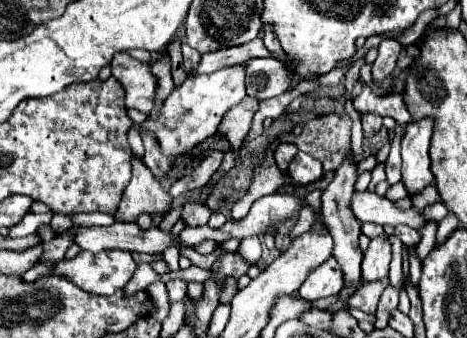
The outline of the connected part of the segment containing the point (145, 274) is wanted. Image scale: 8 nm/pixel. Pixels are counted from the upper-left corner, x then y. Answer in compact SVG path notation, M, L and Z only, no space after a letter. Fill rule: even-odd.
M139 263L139 267L137 267L133 279L131 279L131 283L125 285L125 291L127 291L127 293L131 293L131 291L135 293L135 291L139 291L139 289L143 289L143 287L149 287L149 285L151 285L153 281L157 281L157 279L161 279L161 277L151 269L149 263Z

